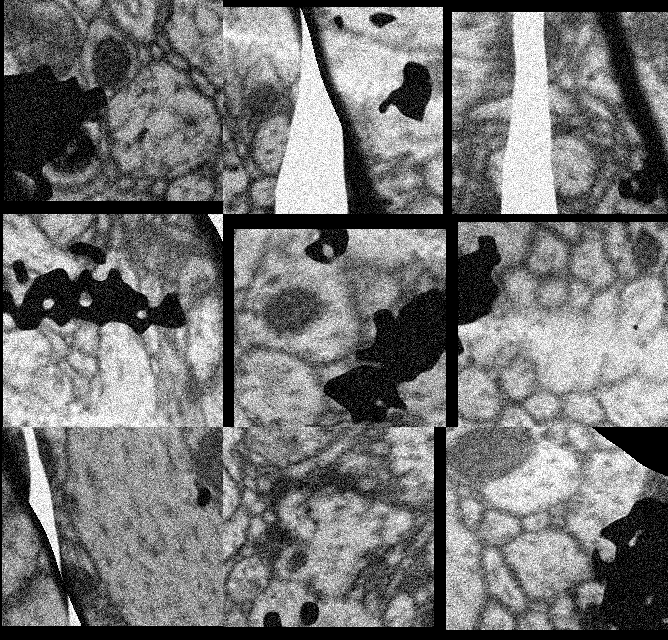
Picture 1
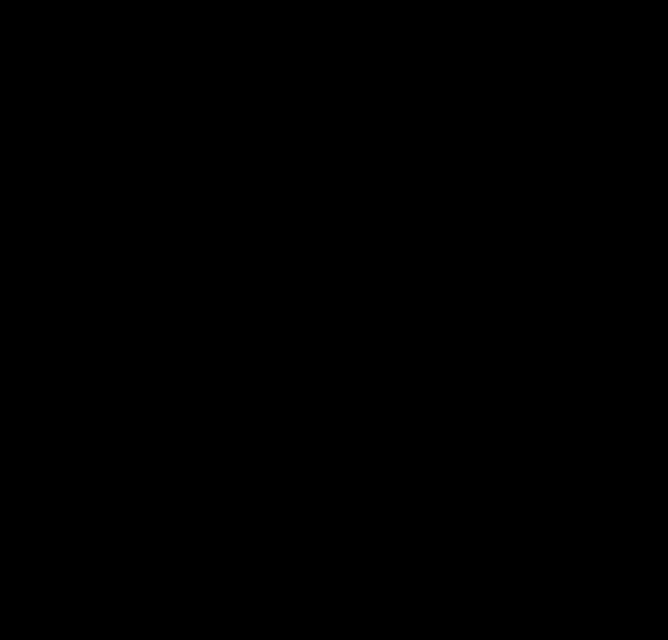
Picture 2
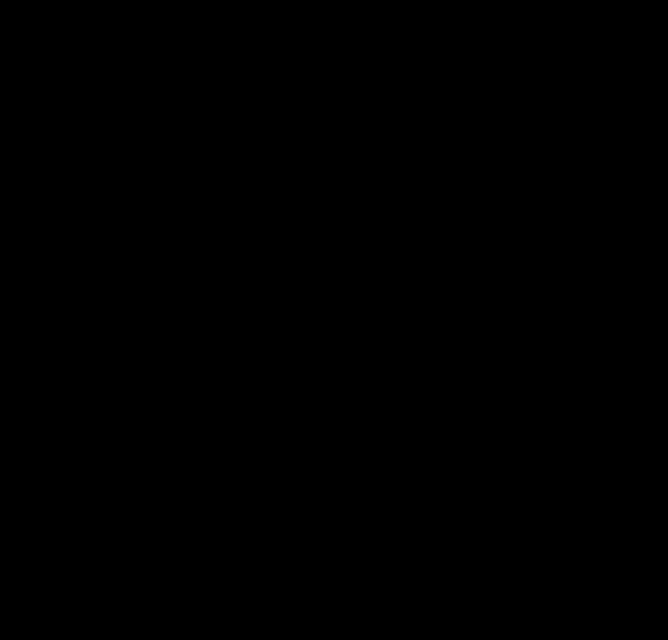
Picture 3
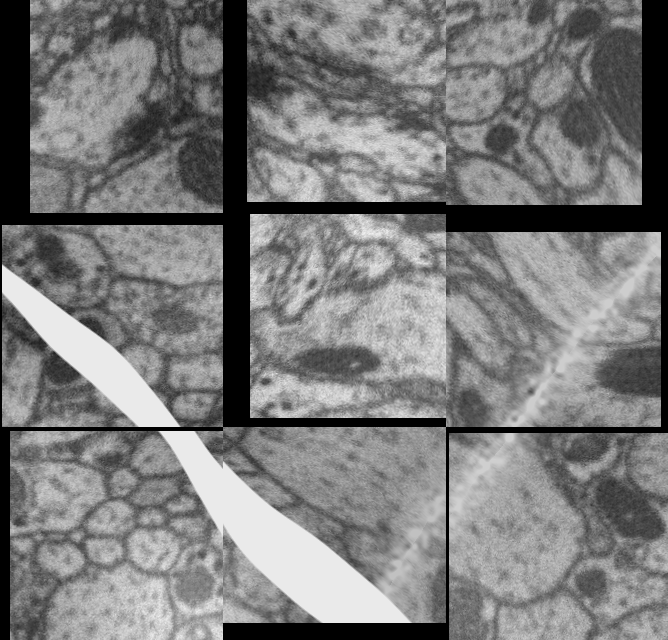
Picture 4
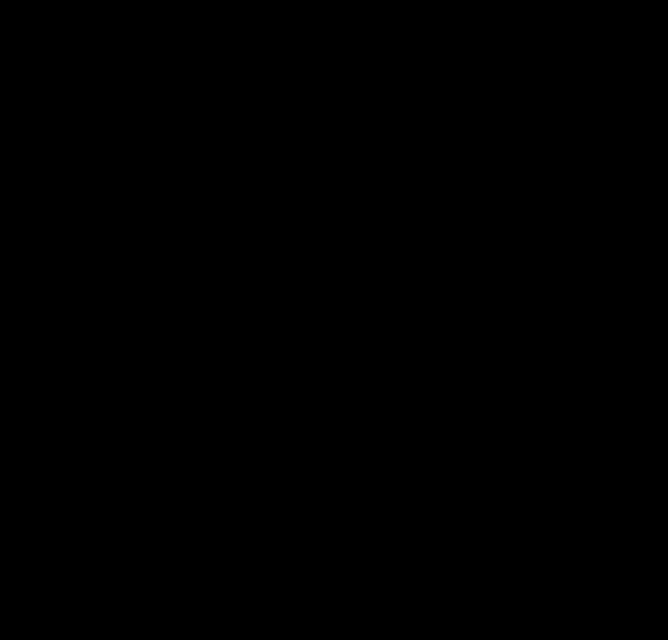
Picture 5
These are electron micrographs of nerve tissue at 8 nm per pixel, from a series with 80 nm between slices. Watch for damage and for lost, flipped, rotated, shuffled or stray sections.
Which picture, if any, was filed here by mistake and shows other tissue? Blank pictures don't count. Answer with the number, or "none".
none

